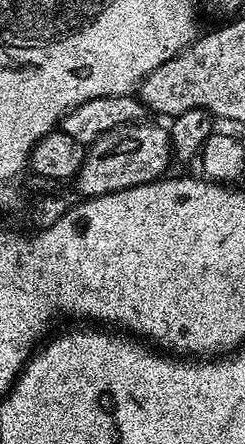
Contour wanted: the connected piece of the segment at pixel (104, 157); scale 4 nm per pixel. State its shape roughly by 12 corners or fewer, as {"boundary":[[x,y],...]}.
{"boundary":[[126,123],[87,147],[81,197],[154,182],[172,162],[169,129]]}

